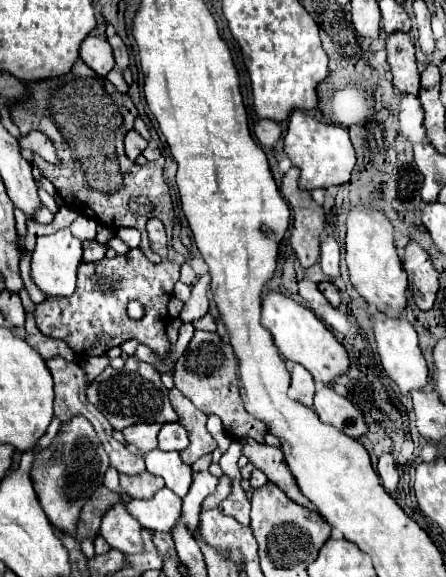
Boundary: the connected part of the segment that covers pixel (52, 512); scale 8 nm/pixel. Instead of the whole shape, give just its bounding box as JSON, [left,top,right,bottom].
[30,414,110,534]

